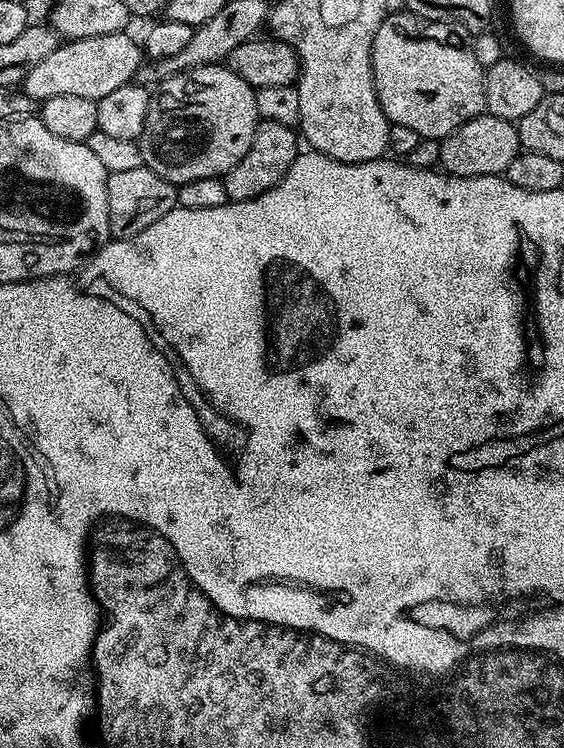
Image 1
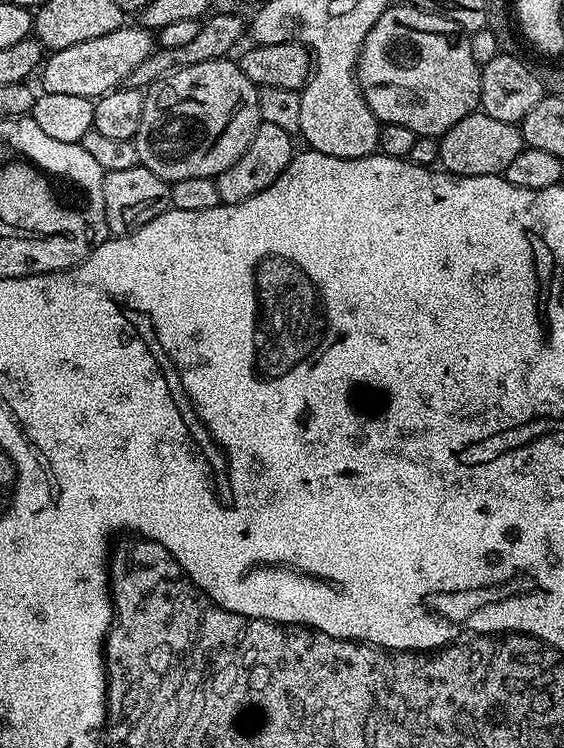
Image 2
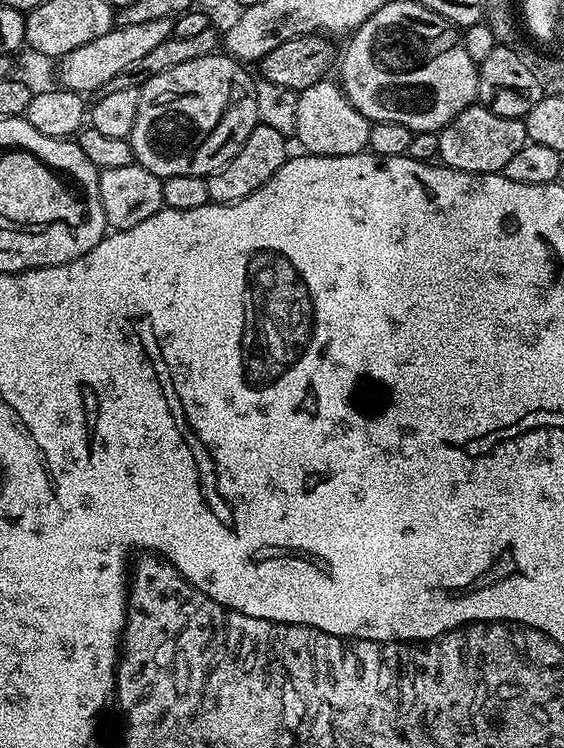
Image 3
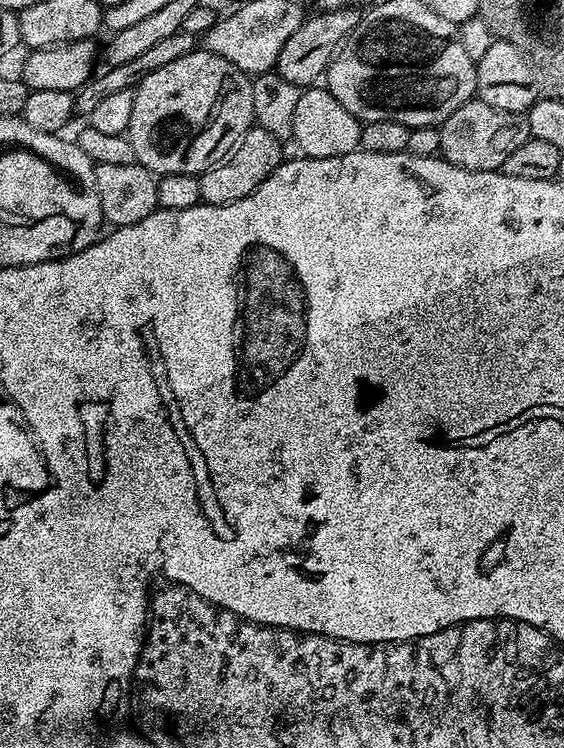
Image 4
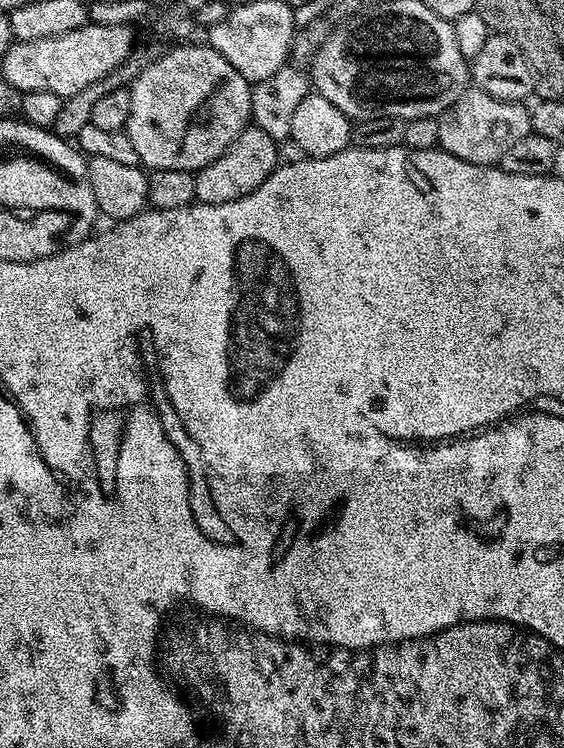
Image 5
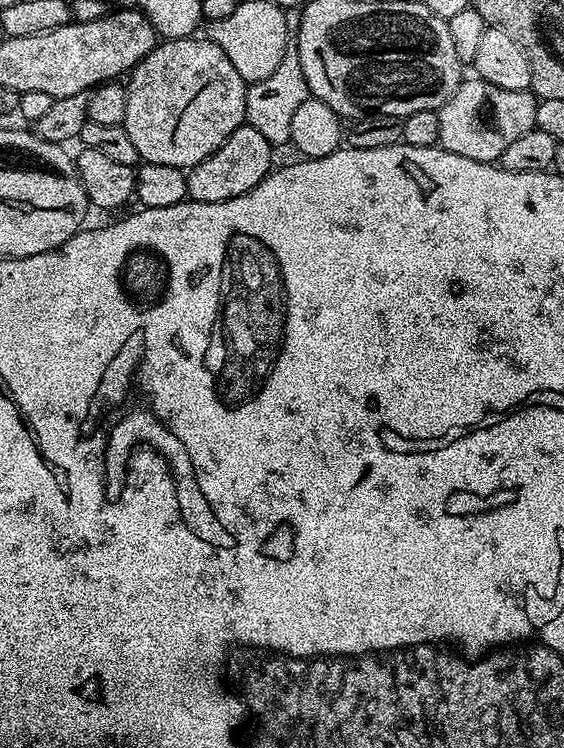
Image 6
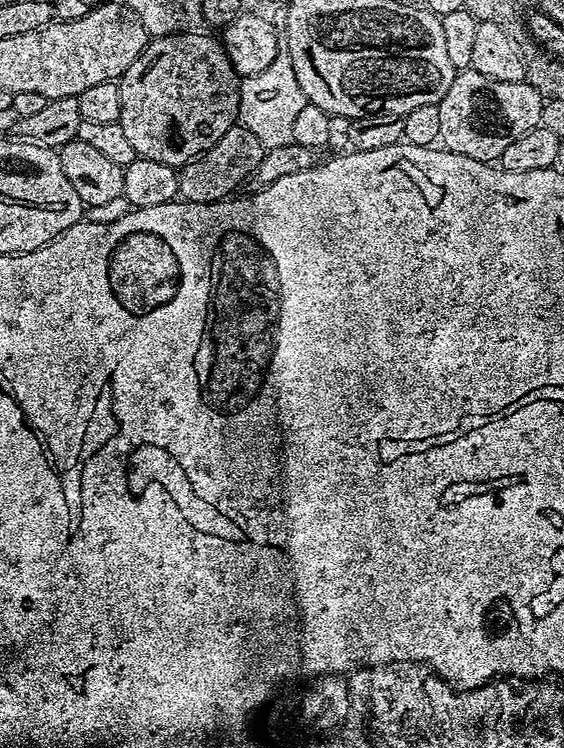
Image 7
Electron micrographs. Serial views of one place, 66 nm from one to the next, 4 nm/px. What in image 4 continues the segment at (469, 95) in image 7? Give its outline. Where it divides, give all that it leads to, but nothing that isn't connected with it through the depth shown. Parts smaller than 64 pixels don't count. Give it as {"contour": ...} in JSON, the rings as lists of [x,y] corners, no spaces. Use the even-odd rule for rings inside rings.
{"contour":[[[479,98],[467,100],[450,118],[439,125],[442,134],[442,146],[439,155],[454,166],[479,172],[495,172],[503,169],[506,158],[530,138],[530,126],[527,115],[506,110],[494,110],[486,106]]]}

